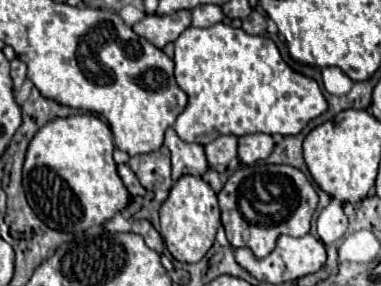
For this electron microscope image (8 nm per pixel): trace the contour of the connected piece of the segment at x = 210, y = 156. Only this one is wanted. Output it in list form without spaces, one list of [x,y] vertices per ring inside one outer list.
[[[219,136],[205,144],[205,154],[211,170],[217,170],[219,174],[225,172],[227,164],[237,158],[237,136]]]

